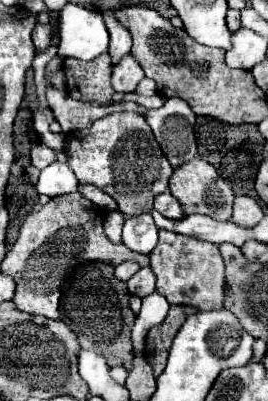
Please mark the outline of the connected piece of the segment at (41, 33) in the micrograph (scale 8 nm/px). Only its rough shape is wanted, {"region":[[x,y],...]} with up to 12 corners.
{"region":[[36,24],[32,32],[36,52],[50,44],[50,26]]}

